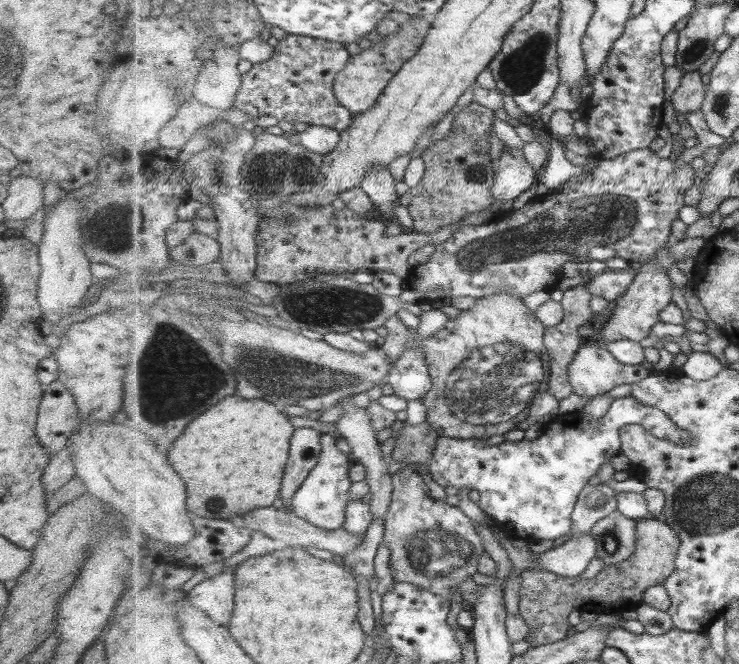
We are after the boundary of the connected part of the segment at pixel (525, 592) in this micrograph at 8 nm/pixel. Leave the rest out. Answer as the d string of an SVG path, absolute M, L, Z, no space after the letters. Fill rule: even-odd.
M664 518L638 520L637 550L634 556L621 565L603 568L591 580L579 577L564 578L545 570L523 571L519 591L520 612L530 626L527 643L533 648L553 644L568 638L569 614L574 610L596 613L633 614L643 605L645 592L651 587L662 586L674 574L677 557L682 548L679 533Z

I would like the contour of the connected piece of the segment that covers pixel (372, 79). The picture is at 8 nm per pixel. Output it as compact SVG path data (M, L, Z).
M411 15L411 17L413 20L401 24L397 33L385 36L383 43L372 43L370 49L362 50L353 55L346 68L335 79L336 98L354 115L371 111L377 106L377 102L389 86L390 80L407 61L410 61L419 52L421 45L425 42L434 17L418 15Z

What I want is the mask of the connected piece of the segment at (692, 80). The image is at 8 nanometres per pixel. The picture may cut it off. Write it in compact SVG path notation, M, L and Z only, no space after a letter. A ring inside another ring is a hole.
M698 70L685 72L681 87L673 95L673 108L685 116L702 109L705 102L708 86L701 80L701 75Z

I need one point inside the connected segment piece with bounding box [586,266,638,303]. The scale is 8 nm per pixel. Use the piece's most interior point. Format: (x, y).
(612, 285)

